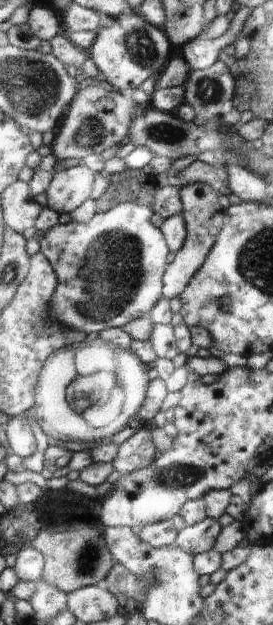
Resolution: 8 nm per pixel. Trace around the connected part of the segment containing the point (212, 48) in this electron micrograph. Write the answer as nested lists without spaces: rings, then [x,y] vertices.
[[[198,37],[196,41],[192,41],[184,47],[184,55],[194,69],[208,69],[212,63],[216,63],[222,57],[222,51],[228,45],[230,45],[230,37],[212,39],[212,41]]]

